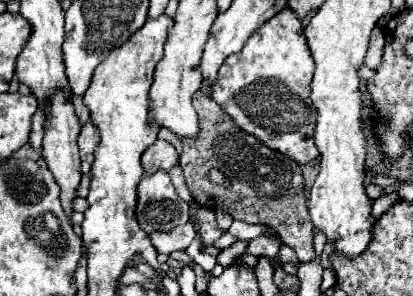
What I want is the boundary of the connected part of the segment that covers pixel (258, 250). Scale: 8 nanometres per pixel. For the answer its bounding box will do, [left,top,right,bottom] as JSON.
[248,236,280,260]

